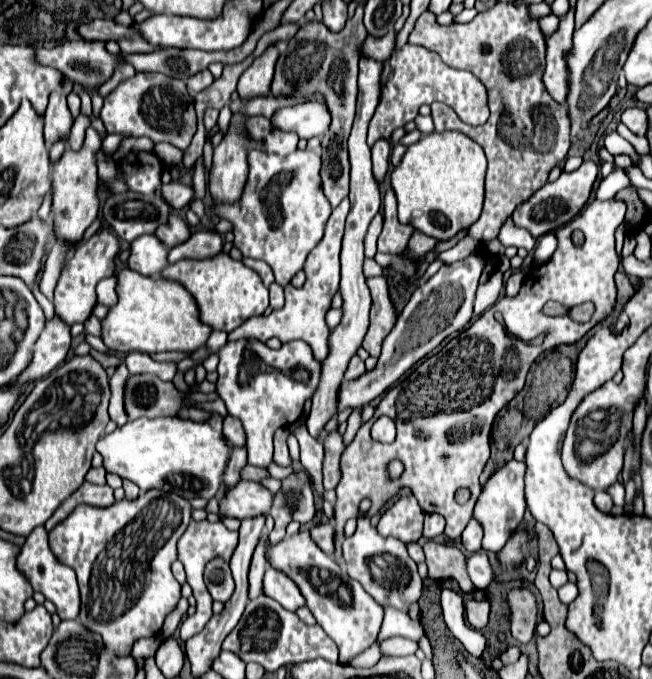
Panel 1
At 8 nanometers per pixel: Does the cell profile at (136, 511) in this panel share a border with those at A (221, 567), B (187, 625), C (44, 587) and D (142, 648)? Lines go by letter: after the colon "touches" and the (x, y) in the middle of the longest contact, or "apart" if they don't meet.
A: apart
B: touches (180, 538)
C: touches (70, 567)
D: touches (139, 639)

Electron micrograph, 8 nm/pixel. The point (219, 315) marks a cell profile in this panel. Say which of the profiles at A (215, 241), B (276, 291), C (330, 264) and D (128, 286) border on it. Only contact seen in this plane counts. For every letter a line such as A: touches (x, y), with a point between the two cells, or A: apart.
A: touches (196, 258)
B: touches (269, 295)
C: touches (245, 321)
D: touches (192, 297)

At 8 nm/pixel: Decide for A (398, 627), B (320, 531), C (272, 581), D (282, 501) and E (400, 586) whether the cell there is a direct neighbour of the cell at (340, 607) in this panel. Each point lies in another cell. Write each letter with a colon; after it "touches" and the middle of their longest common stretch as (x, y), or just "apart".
A: touches (382, 620)
B: touches (318, 545)
C: touches (292, 579)
D: touches (277, 543)
E: touches (363, 587)

